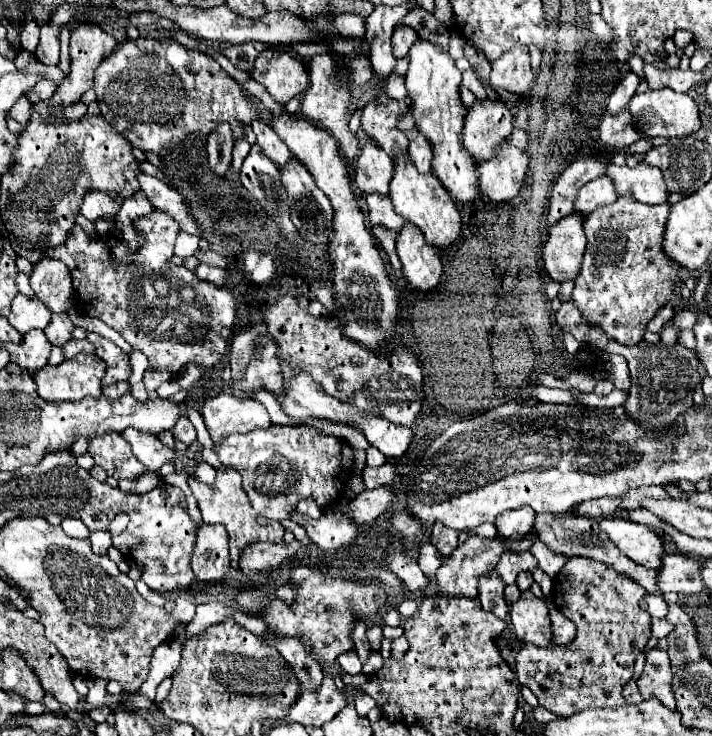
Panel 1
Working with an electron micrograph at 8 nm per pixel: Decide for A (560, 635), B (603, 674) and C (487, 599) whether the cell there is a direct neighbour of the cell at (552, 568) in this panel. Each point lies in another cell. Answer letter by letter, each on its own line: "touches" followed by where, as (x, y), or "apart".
A: apart
B: touches (561, 569)
C: apart

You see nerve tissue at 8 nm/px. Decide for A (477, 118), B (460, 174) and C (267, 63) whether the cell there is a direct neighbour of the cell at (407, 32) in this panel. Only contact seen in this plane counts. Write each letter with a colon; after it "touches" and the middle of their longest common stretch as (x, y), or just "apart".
A: apart
B: touches (411, 47)
C: apart

